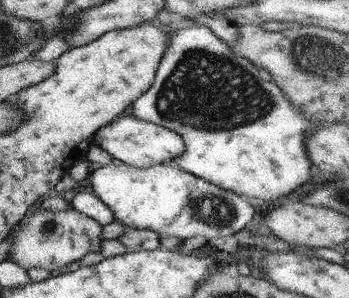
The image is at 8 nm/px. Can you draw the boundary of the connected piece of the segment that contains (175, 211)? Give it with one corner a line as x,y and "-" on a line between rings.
124,163
96,165
89,179
93,194
112,209
116,222
168,237
184,240
200,235
206,240
224,239
244,230
256,214
242,196
221,189
170,163
142,168

